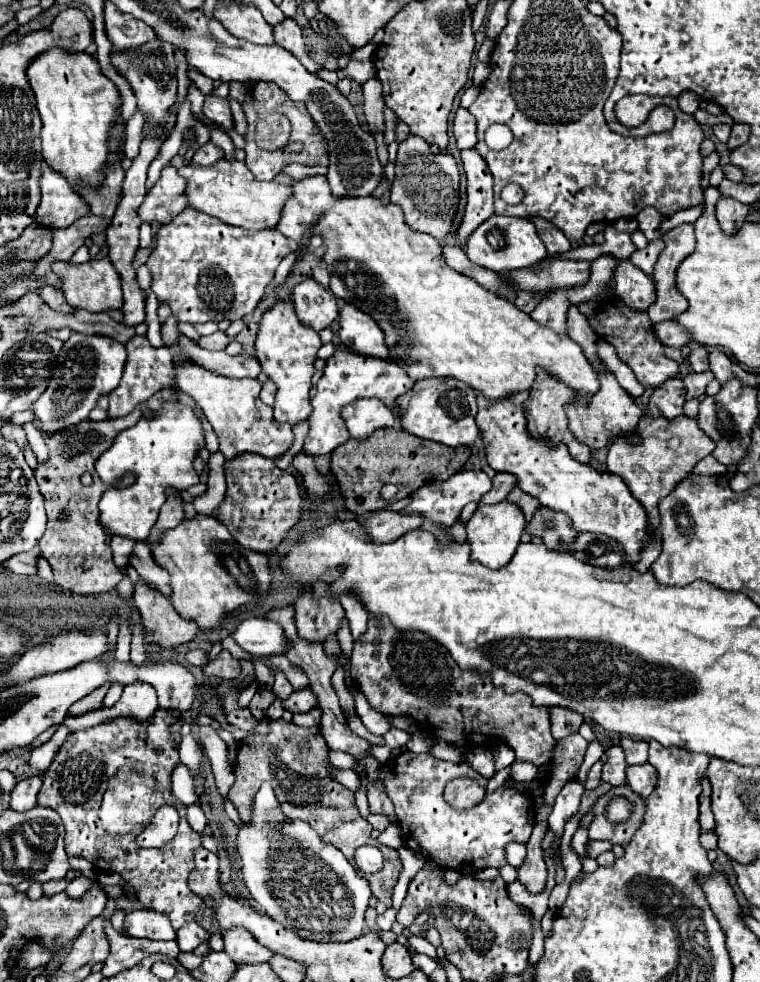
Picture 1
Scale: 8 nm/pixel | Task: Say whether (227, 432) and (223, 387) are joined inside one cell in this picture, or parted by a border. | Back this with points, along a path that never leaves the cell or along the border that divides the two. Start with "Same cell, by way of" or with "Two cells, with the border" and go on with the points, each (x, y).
Same cell, by way of (228, 410)

